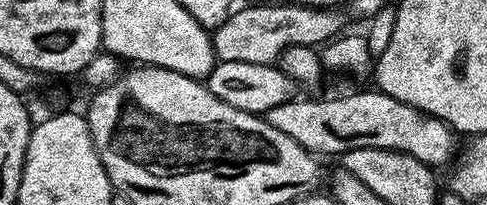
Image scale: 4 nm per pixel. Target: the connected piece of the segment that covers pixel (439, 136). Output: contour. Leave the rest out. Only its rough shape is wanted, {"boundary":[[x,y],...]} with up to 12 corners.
{"boundary":[[378,91],[294,99],[265,120],[308,153],[396,149],[432,167],[451,126]]}

